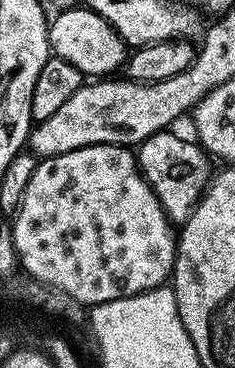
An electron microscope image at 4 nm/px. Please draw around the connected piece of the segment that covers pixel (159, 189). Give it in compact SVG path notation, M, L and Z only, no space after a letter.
M163 130L152 134L136 148L142 177L152 186L166 217L178 226L185 224L212 179L211 157L201 144L190 140L177 136L174 130Z

